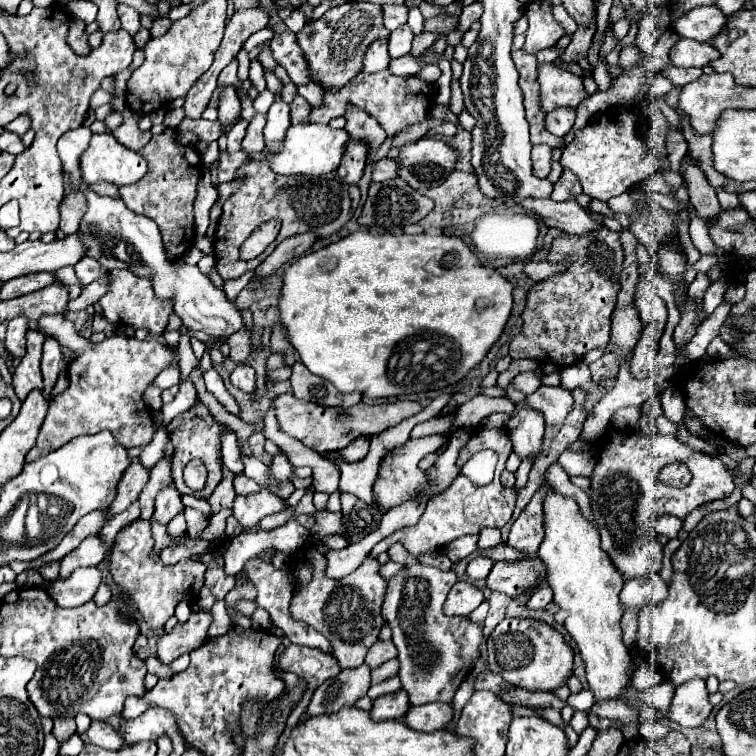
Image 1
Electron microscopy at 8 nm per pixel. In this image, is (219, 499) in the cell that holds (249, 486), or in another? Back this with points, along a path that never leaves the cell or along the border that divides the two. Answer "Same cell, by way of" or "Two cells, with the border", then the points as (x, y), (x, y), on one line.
Two cells, with the border (235, 475), (233, 487), (235, 488), (237, 495)

